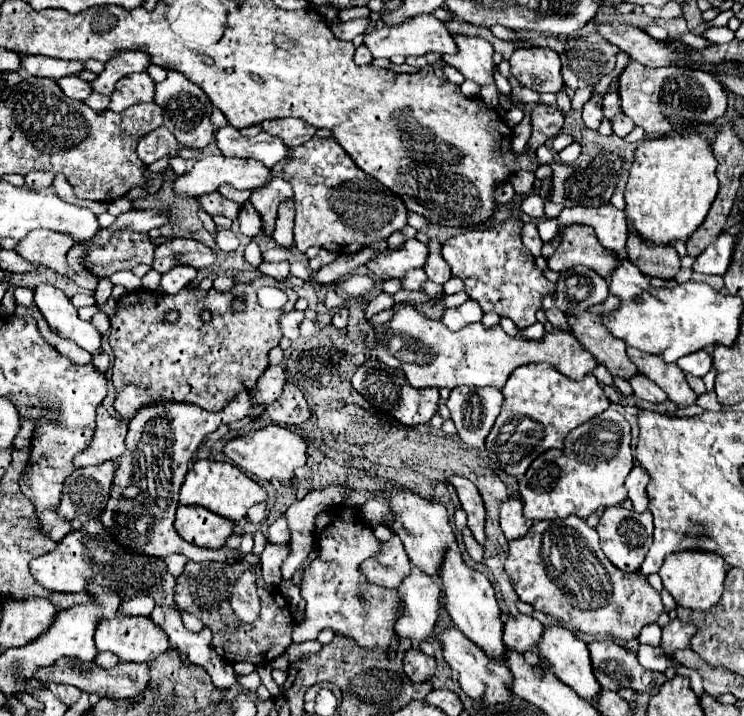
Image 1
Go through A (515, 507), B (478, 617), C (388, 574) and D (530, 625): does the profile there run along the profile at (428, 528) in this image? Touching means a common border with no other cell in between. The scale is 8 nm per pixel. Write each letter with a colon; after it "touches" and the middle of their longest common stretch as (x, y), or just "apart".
A: apart
B: touches (442, 558)
C: touches (405, 549)
D: apart

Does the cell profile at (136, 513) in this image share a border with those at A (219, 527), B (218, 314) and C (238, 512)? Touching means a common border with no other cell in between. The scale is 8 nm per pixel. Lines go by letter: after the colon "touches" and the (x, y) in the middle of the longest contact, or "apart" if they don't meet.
A: touches (190, 541)
B: touches (189, 402)
C: touches (182, 483)

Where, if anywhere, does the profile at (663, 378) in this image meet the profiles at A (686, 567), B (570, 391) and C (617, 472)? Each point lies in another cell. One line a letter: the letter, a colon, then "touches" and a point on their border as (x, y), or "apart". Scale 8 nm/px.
A: apart
B: apart
C: apart

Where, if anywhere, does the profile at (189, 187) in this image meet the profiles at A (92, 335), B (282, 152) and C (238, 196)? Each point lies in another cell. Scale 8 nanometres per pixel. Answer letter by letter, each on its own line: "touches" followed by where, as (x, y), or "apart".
A: apart
B: touches (247, 158)
C: touches (233, 187)

